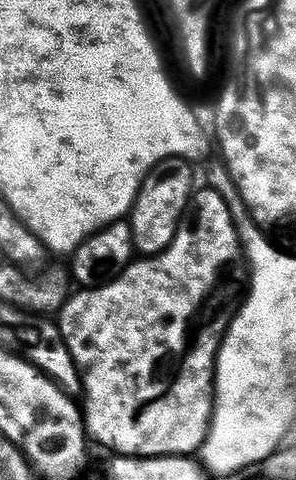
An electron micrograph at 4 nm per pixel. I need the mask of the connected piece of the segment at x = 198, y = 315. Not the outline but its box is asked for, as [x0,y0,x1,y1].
[58,187,250,457]

